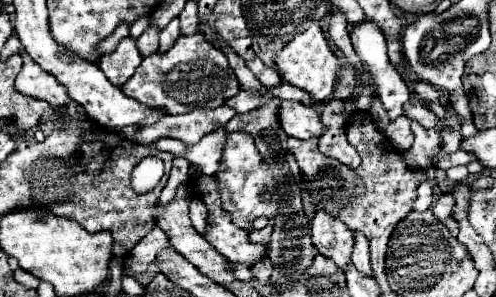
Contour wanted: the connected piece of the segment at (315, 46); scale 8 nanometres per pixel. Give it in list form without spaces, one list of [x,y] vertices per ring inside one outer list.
[[[312,23],[304,33],[296,35],[276,57],[274,63],[280,69],[280,75],[286,83],[296,85],[312,95],[314,101],[326,101],[328,95],[332,95],[334,85],[338,81],[340,71],[340,57],[328,47],[328,41],[324,37],[324,31],[320,23]]]

